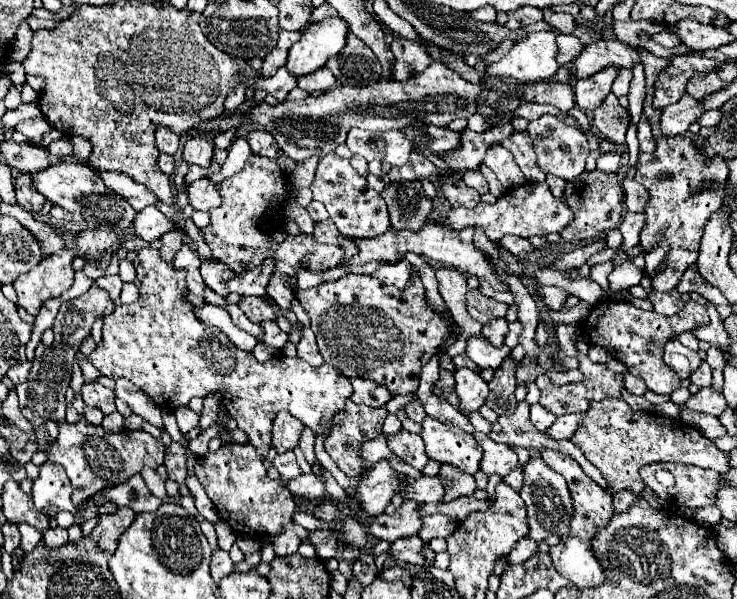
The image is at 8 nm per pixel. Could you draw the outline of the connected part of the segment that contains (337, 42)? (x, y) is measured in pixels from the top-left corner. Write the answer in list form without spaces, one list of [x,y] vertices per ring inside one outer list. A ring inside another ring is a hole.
[[[341,16],[311,22],[303,30],[299,42],[295,42],[293,48],[289,50],[285,66],[297,78],[317,68],[323,68],[331,56],[337,56],[343,50],[347,34],[349,34],[347,22]]]

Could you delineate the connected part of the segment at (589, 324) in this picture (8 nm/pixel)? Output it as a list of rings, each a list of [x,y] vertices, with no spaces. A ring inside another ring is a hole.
[[[607,298],[591,308],[591,314],[585,318],[581,330],[585,336],[589,336],[593,346],[605,348],[611,356],[615,356],[619,362],[623,362],[627,366],[627,370],[631,368],[629,372],[633,376],[639,376],[647,384],[649,390],[653,390],[657,394],[671,394],[681,386],[681,380],[664,363],[664,346],[667,344],[667,340],[671,340],[673,336],[677,336],[685,330],[705,326],[705,324],[709,324],[709,314],[707,314],[705,306],[701,306],[693,300],[689,300],[685,304],[685,308],[681,312],[677,312],[675,316],[663,316],[657,312],[639,310],[633,304],[629,304],[627,300]]]

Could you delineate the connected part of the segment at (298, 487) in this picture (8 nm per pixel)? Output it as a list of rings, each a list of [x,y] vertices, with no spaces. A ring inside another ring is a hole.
[[[313,472],[301,474],[301,476],[297,476],[295,480],[289,480],[289,482],[287,482],[287,488],[289,488],[293,494],[303,496],[303,498],[307,498],[307,500],[311,500],[311,502],[323,500],[323,494],[325,494],[324,484]]]

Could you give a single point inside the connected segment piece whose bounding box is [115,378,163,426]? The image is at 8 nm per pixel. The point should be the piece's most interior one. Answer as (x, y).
(137, 400)

